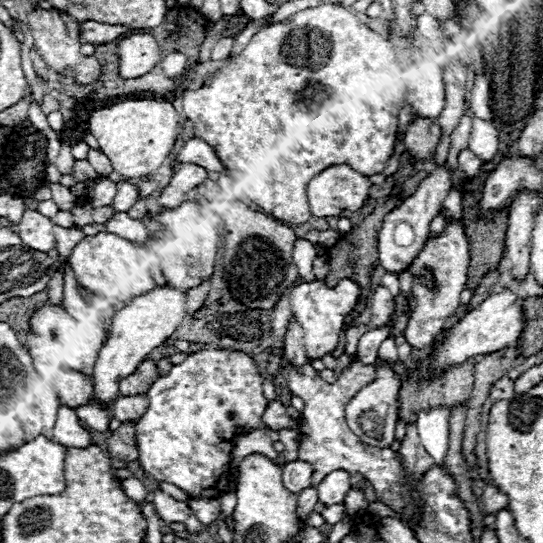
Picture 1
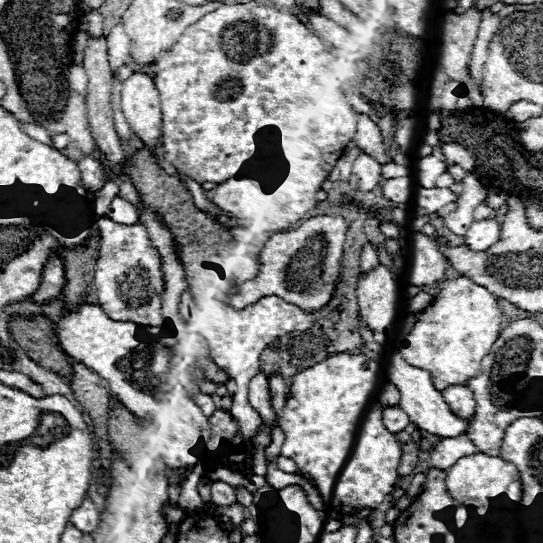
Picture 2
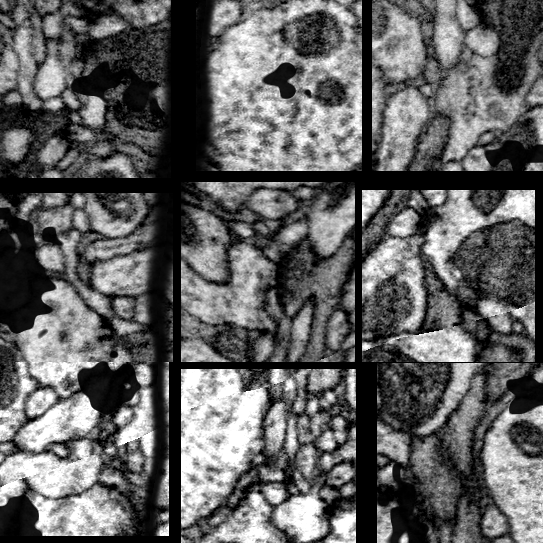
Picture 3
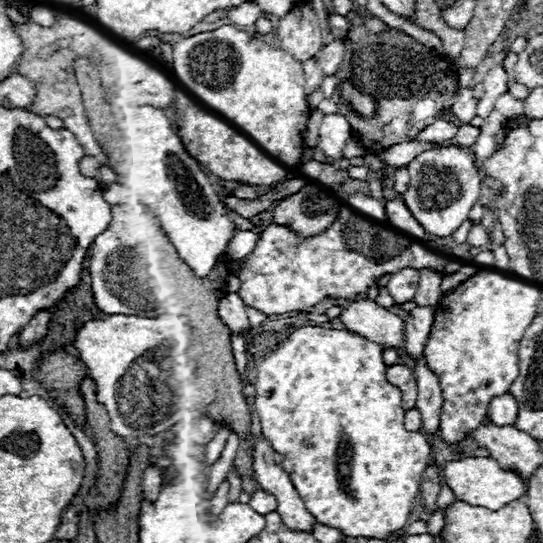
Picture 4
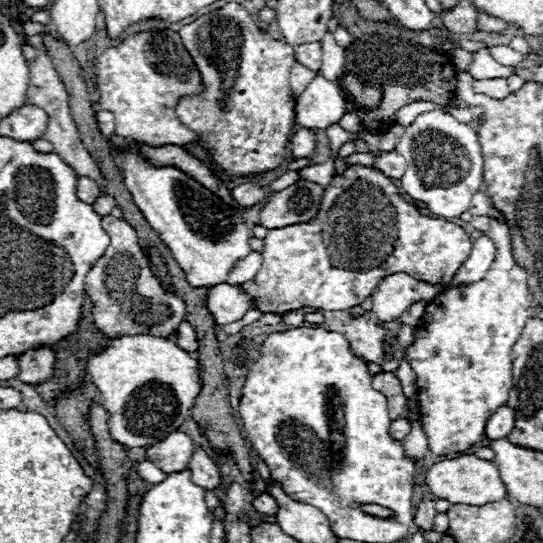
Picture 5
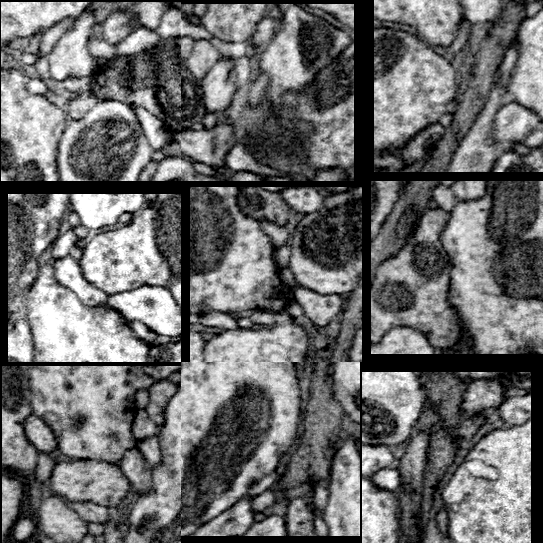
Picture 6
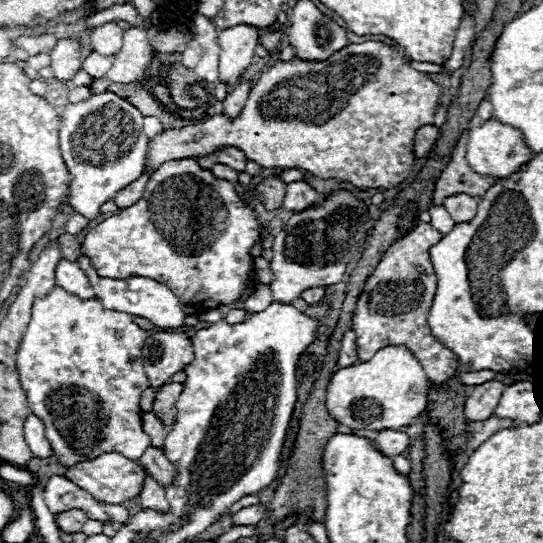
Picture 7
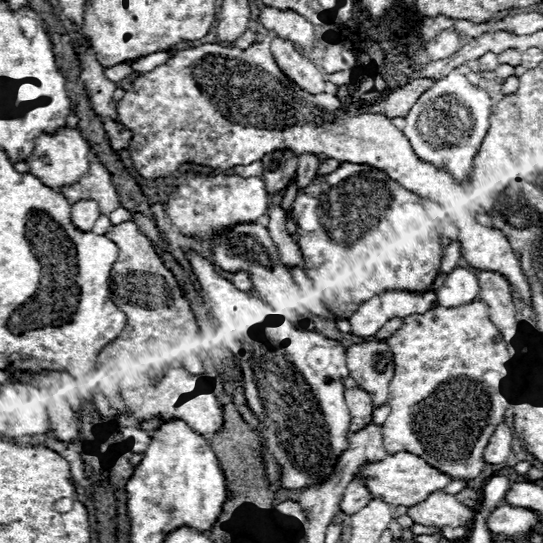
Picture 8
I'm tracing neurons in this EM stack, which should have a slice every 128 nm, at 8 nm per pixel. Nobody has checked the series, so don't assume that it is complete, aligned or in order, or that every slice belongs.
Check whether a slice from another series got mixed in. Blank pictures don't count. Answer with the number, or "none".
none

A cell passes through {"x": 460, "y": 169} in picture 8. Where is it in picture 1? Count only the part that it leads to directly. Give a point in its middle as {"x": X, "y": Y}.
{"x": 133, "y": 230}

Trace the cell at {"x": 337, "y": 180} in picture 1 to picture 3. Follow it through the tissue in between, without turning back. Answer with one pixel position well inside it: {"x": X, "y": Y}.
{"x": 272, "y": 205}

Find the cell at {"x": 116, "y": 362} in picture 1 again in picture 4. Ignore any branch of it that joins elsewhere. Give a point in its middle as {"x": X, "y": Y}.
{"x": 511, "y": 449}

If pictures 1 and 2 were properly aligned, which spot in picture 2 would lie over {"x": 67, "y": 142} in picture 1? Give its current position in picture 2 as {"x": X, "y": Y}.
{"x": 443, "y": 139}

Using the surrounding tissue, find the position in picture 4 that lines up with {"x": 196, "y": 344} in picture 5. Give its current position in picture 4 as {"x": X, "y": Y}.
{"x": 199, "y": 344}

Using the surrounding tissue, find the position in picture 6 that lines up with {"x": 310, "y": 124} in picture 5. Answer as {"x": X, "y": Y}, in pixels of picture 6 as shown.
{"x": 224, "y": 128}

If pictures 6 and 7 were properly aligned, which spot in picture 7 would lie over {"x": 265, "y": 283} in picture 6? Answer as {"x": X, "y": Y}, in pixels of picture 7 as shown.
{"x": 256, "y": 277}

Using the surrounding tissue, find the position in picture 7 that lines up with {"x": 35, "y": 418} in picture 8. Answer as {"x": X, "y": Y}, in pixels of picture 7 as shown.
{"x": 499, "y": 418}

